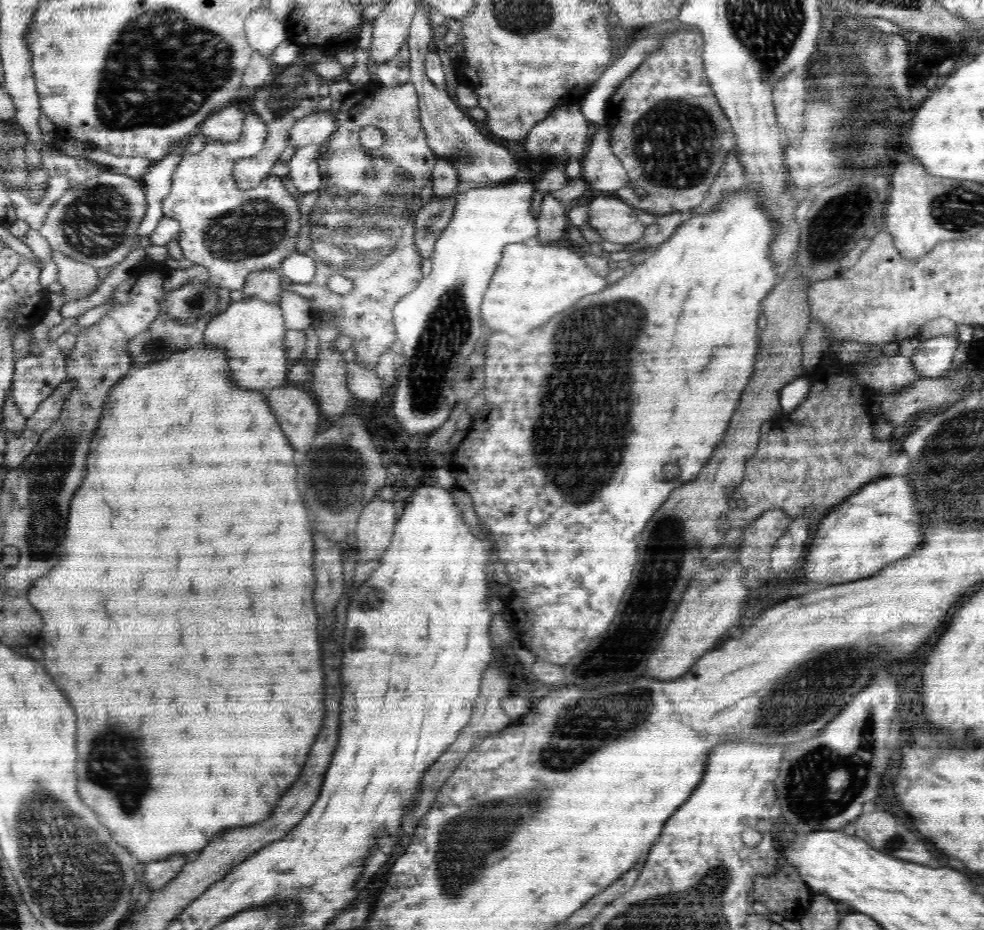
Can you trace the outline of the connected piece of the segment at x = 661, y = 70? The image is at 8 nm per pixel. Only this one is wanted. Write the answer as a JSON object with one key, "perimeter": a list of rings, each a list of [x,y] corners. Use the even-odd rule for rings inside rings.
{"perimeter":[[[678,29],[678,31],[666,36],[662,47],[652,55],[648,55],[648,59],[632,75],[625,78],[620,83],[615,94],[608,102],[606,127],[609,129],[612,152],[623,164],[623,168],[629,178],[629,185],[619,188],[614,192],[614,196],[624,199],[624,201],[634,209],[656,214],[657,216],[667,215],[673,212],[688,211],[691,208],[697,207],[703,201],[703,198],[707,195],[715,178],[719,176],[723,164],[726,162],[728,152],[735,146],[734,131],[732,130],[730,121],[724,114],[722,108],[718,106],[714,91],[710,90],[710,88],[711,86],[703,66],[703,36],[697,30],[688,32],[682,29]],[[636,188],[638,188],[638,190],[644,190],[647,196],[643,199],[639,199],[634,191]]]}

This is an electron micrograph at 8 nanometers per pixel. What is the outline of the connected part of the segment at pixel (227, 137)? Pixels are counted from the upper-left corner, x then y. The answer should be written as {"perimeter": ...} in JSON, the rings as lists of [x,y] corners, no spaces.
{"perimeter":[[[224,107],[211,114],[198,129],[206,141],[232,142],[240,138],[245,116],[240,108]]]}

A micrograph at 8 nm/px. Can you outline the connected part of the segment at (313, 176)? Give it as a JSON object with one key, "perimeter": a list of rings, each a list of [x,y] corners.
{"perimeter":[[[310,144],[299,148],[288,163],[289,178],[302,195],[314,194],[323,186],[324,168],[316,161],[318,157],[319,145]]]}

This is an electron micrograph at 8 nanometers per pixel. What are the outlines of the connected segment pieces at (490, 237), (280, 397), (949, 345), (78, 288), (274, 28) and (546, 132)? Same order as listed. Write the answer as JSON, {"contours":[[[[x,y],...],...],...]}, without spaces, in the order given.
{"contours":[[[[522,173],[518,180],[460,190],[455,196],[453,215],[434,246],[430,274],[422,277],[416,288],[403,296],[393,308],[395,333],[402,342],[404,357],[397,368],[398,386],[391,406],[394,418],[412,440],[423,440],[422,434],[430,435],[442,426],[459,401],[453,389],[456,372],[482,338],[481,302],[494,271],[499,267],[504,247],[525,242],[538,234],[538,219],[532,217],[532,196],[538,190],[538,181],[538,174],[527,176]]],[[[286,384],[271,389],[266,398],[292,448],[302,452],[309,451],[316,434],[319,433],[321,411],[315,397],[304,389]]],[[[957,327],[948,335],[933,337],[920,341],[911,357],[915,371],[922,378],[938,379],[954,368],[952,357],[954,351],[963,346],[957,336]]],[[[52,251],[52,260],[58,266],[59,285],[63,290],[58,292],[49,292],[47,302],[50,307],[59,309],[64,302],[70,300],[82,300],[90,296],[100,284],[97,268],[88,266],[78,260],[66,257],[61,252]]],[[[269,5],[251,12],[245,20],[245,34],[250,47],[264,56],[272,55],[287,40],[285,21],[280,21]]],[[[581,106],[556,108],[526,136],[525,149],[530,156],[548,159],[564,151],[569,157],[582,157],[588,141],[588,124]]]]}

